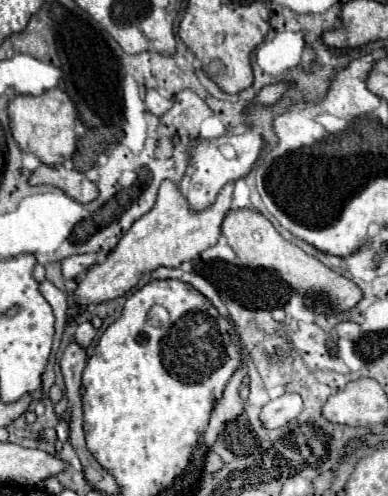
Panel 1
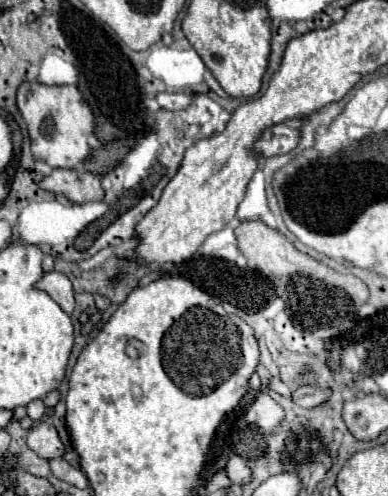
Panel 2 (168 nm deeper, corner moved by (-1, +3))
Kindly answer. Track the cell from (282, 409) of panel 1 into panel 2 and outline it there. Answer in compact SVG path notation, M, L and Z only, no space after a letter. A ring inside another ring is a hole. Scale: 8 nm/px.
M301 386L293 394L293 402L299 404L301 408L319 408L331 398L331 388L321 388L321 386Z

